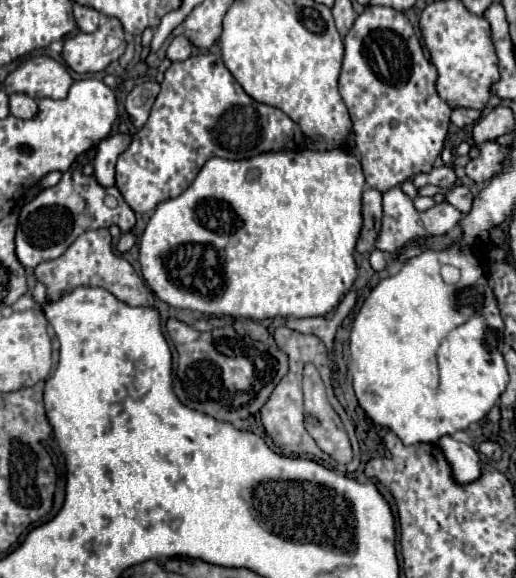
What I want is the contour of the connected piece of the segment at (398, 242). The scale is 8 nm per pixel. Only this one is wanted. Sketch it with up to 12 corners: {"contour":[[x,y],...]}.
{"contour":[[400,187],[384,195],[376,249],[444,235],[462,213],[450,203],[418,211]]}

